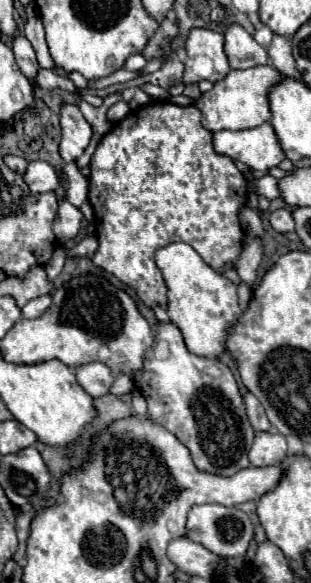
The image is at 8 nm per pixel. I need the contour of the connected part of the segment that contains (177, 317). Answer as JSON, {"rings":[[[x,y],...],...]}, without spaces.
{"rings":[[[172,243],[158,249],[156,265],[168,285],[168,317],[180,329],[188,351],[198,357],[218,359],[226,349],[230,329],[240,317],[236,285],[206,265],[186,243]]]}

